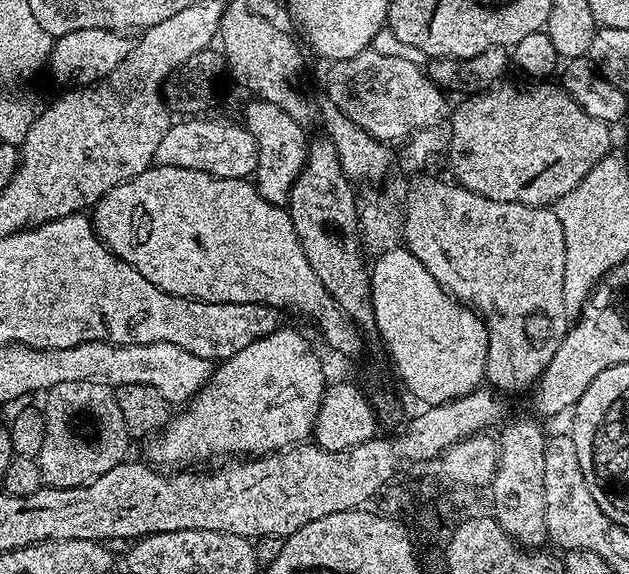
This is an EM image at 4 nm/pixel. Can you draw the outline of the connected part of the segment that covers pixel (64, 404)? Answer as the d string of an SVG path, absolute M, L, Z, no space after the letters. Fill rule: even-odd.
M90 380L59 382L44 393L43 399L47 434L43 434L43 450L35 459L48 487L90 484L126 459L131 433L123 422L123 414L119 414L117 394L110 385Z

